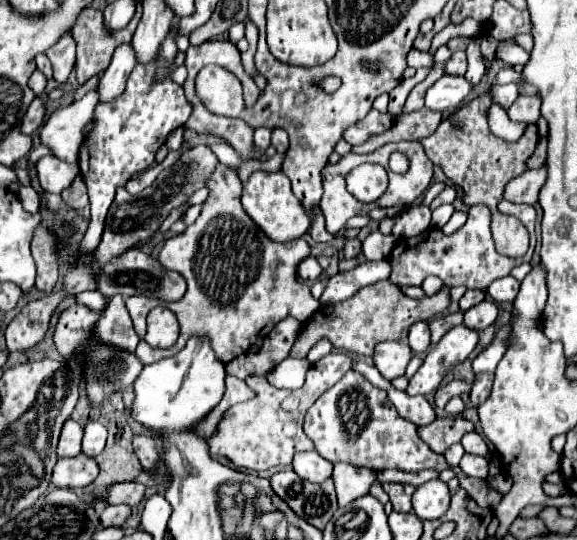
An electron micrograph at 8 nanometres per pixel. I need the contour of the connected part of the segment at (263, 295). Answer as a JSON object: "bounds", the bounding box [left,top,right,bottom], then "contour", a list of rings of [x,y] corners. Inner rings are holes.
{"bounds":[125,165,319,365],"contour":[[[227,165],[215,167],[205,187],[209,189],[209,197],[197,221],[183,233],[169,237],[157,257],[165,269],[179,271],[187,279],[185,297],[175,303],[161,303],[143,295],[125,299],[135,331],[141,337],[135,355],[145,365],[179,353],[191,335],[207,335],[215,355],[223,363],[229,363],[249,351],[263,329],[269,333],[285,317],[295,317],[305,323],[319,309],[319,301],[313,299],[309,287],[295,277],[295,265],[309,257],[305,239],[299,237],[289,243],[271,241],[241,207],[241,179],[235,169]],[[157,305],[169,307],[179,319],[181,333],[169,349],[153,349],[143,339],[145,317]]]}

